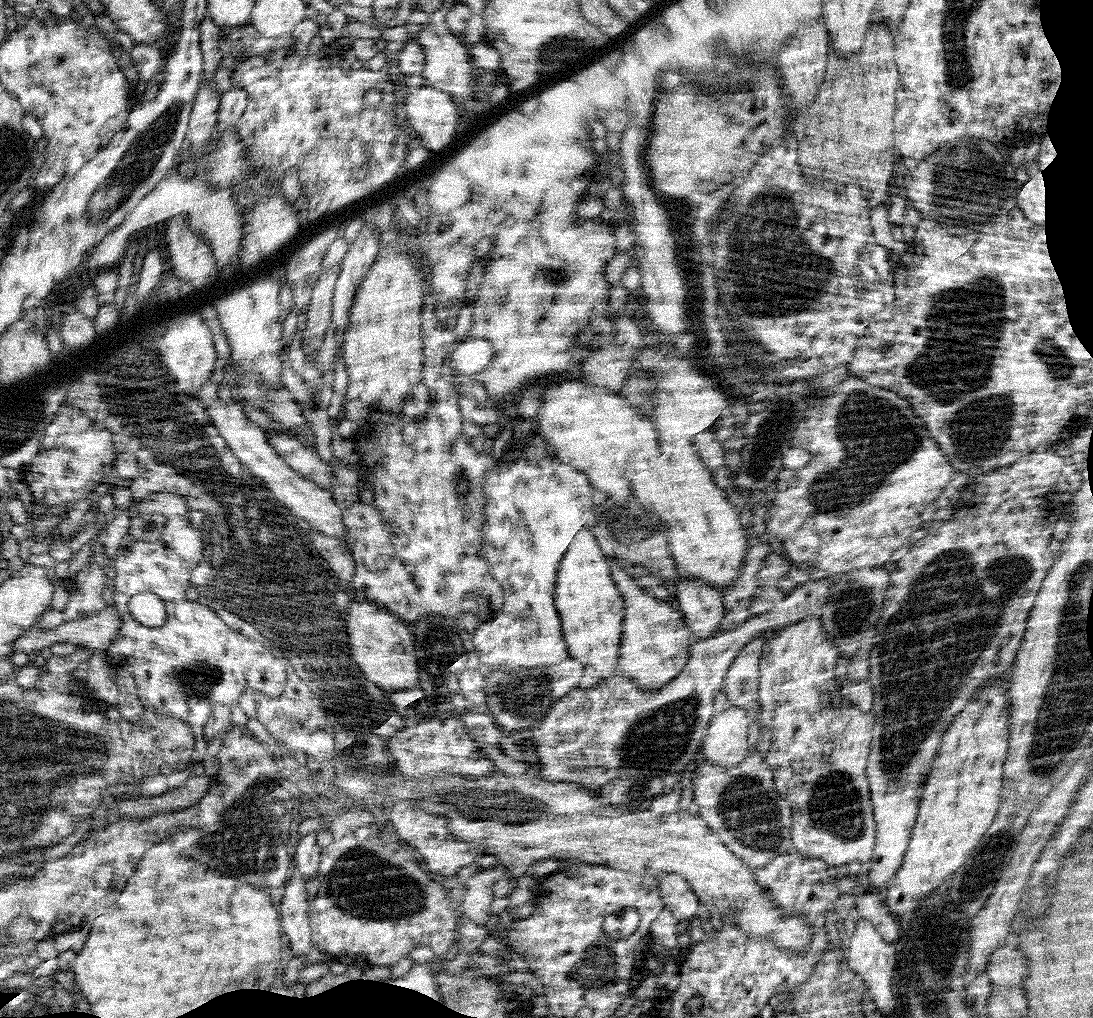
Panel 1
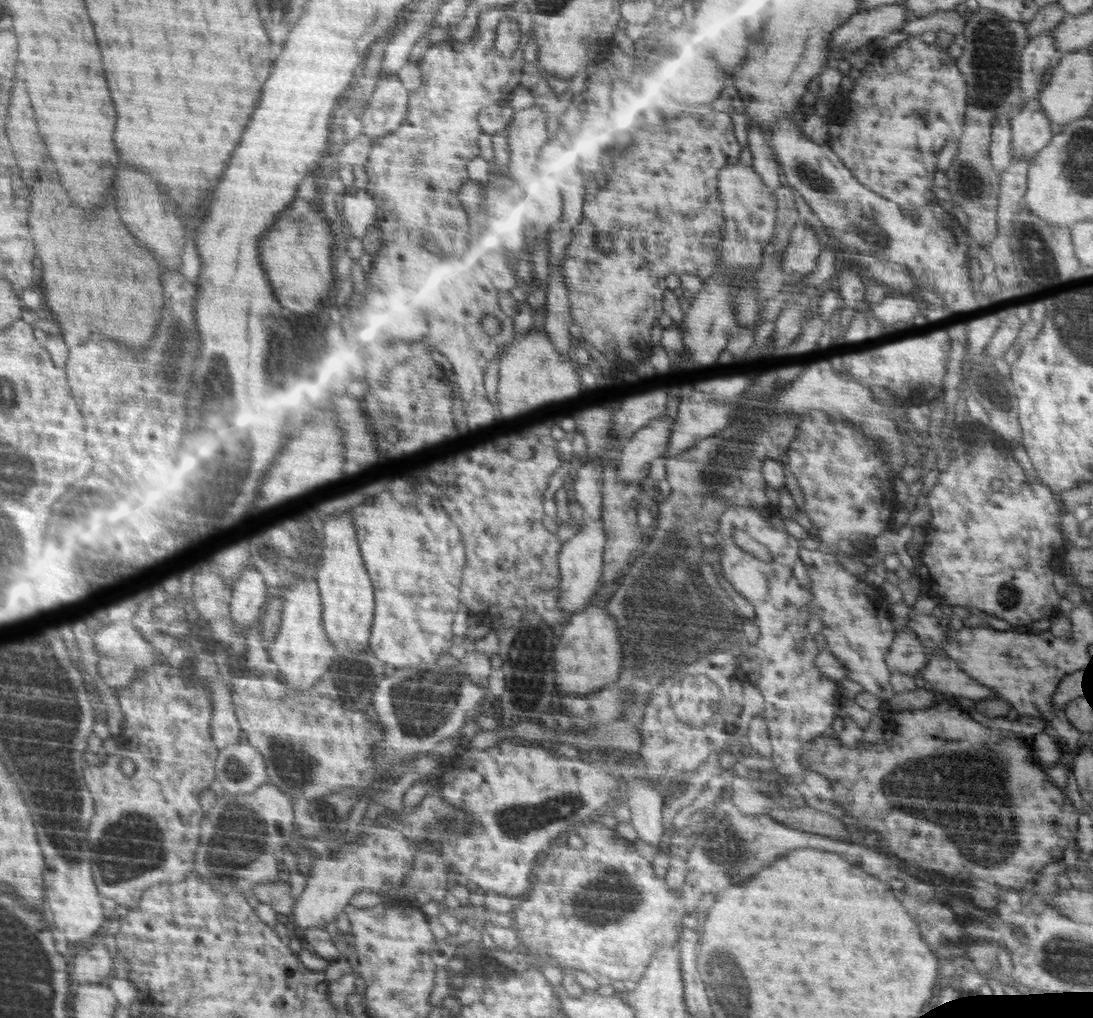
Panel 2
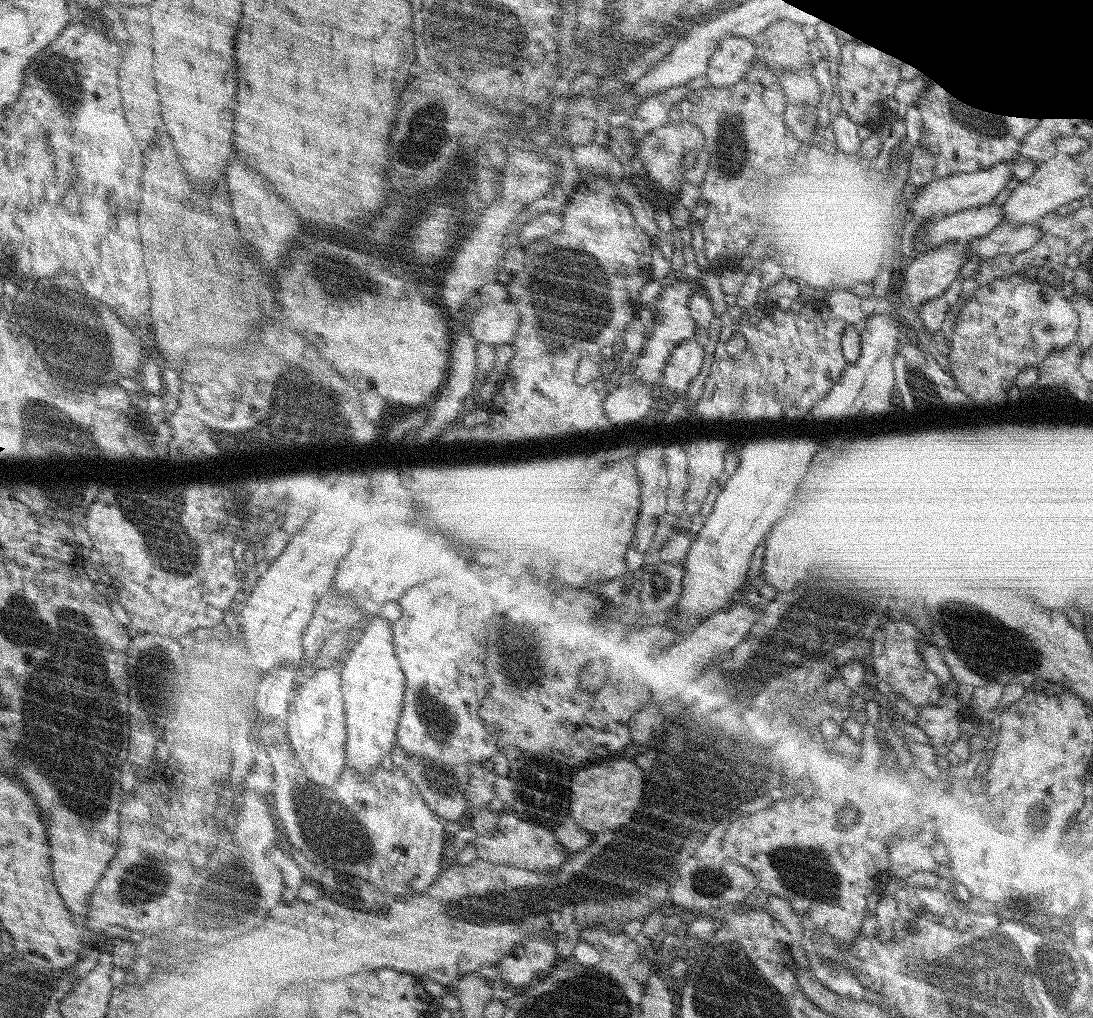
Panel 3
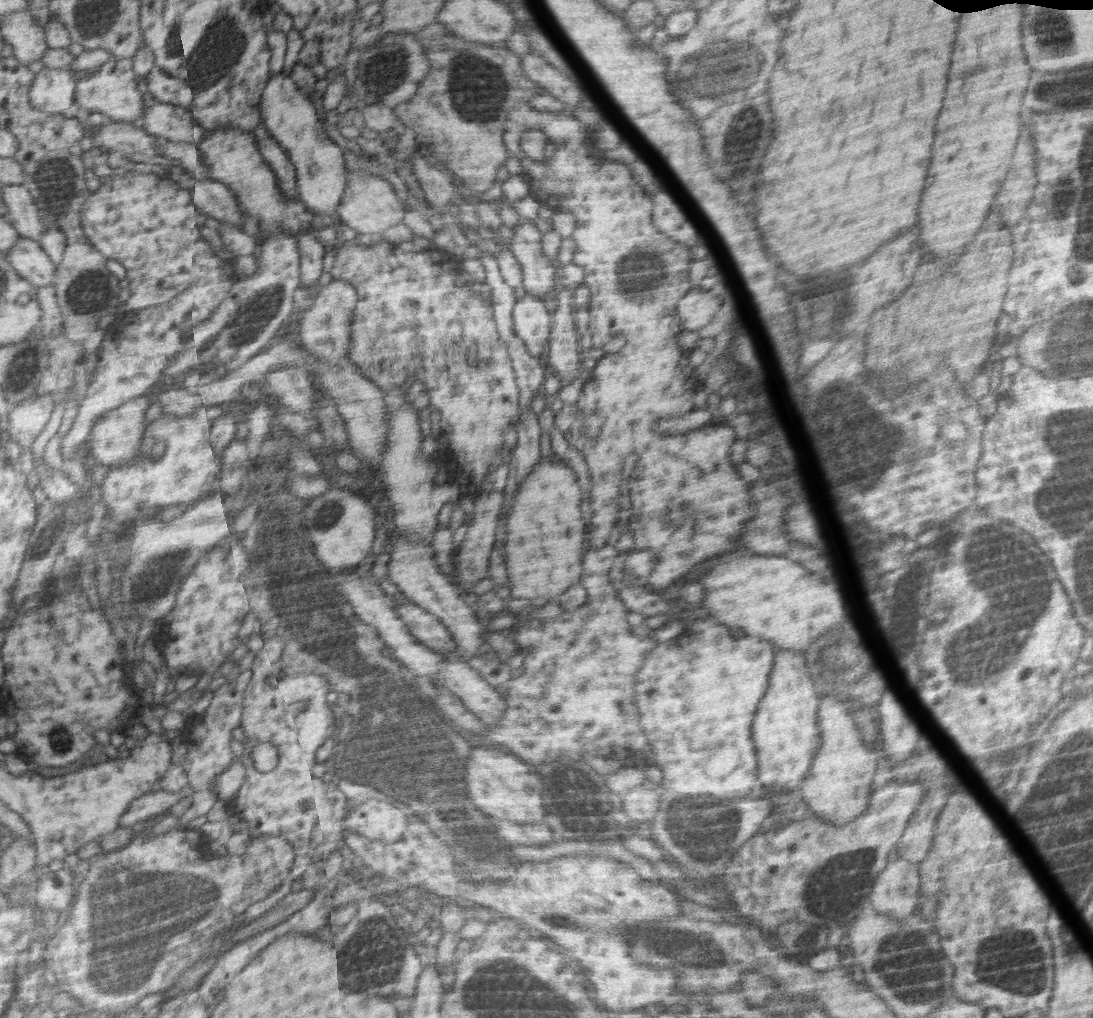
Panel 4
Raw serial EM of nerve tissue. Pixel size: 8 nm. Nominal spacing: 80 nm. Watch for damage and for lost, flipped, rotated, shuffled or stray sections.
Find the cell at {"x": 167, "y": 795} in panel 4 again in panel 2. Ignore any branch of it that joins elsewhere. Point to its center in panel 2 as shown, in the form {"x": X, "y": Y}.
{"x": 942, "y": 674}

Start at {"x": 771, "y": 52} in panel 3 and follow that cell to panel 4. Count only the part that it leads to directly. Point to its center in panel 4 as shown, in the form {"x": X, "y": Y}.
{"x": 407, "y": 7}

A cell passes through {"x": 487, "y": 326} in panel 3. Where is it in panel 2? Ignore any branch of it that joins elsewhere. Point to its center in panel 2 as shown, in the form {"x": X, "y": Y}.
{"x": 360, "y": 212}

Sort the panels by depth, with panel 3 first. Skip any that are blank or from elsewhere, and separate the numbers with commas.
3, 1, 4, 2

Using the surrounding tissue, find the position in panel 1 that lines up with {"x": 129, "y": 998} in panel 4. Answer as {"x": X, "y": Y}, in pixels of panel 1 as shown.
{"x": 28, "y": 847}

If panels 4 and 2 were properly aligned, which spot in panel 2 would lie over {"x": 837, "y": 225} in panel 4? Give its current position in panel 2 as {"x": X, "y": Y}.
{"x": 184, "y": 122}

